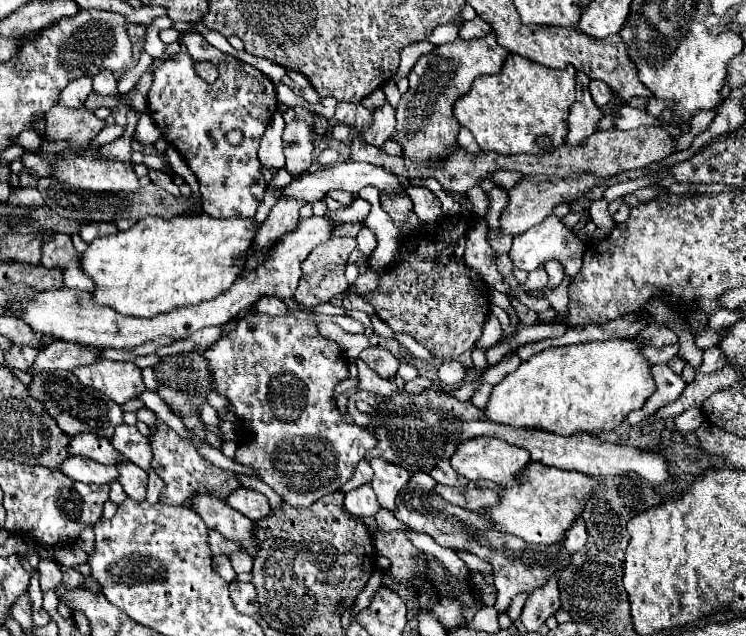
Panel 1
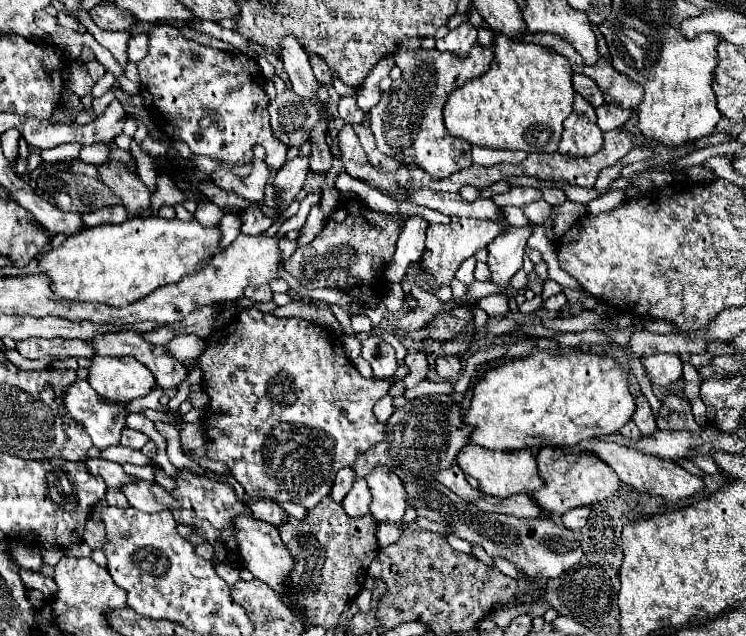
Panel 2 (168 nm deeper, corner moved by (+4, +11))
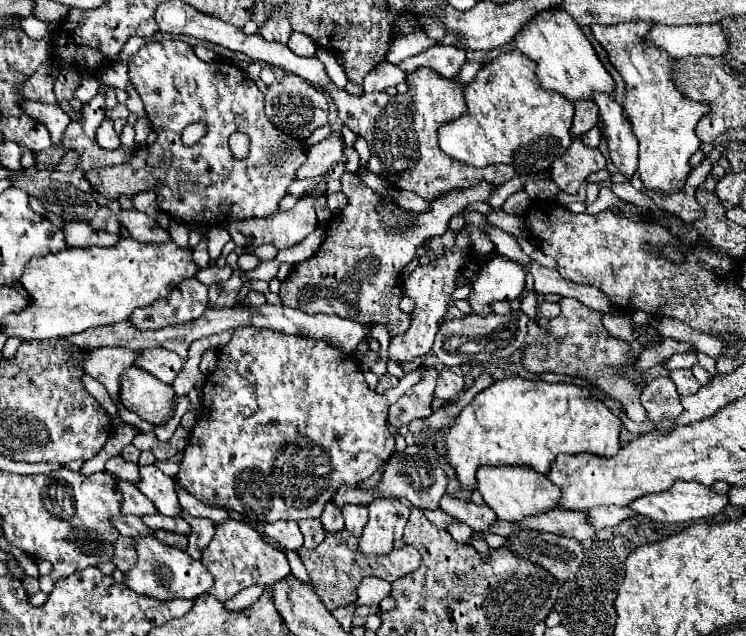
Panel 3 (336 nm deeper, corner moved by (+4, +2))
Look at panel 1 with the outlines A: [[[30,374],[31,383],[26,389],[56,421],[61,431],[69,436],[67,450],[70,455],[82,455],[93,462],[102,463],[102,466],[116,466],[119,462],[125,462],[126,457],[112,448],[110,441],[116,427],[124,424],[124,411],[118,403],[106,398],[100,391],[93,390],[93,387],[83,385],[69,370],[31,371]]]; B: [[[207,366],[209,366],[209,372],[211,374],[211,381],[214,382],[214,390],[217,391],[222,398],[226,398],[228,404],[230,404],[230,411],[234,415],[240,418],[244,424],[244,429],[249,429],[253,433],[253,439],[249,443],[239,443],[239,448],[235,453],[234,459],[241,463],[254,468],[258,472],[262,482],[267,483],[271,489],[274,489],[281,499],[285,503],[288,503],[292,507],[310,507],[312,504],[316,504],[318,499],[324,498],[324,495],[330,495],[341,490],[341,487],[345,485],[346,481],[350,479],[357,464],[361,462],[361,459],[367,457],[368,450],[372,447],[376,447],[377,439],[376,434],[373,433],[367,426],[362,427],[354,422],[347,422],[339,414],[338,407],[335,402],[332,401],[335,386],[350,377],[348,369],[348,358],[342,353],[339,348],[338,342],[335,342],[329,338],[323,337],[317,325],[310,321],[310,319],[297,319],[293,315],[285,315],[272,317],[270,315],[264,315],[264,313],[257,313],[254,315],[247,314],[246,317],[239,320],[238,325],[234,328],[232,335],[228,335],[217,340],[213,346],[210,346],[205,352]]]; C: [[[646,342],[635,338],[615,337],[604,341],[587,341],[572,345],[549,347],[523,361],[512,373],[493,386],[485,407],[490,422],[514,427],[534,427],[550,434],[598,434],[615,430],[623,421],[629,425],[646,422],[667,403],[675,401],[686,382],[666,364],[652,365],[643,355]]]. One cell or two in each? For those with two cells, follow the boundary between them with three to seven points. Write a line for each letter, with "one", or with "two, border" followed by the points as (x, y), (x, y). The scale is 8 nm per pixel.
A: two, border (69, 436), (78, 433), (92, 433), (106, 437), (109, 440)
B: one
C: two, border (651, 366), (649, 374), (656, 382), (655, 389), (642, 406), (631, 410), (624, 420)

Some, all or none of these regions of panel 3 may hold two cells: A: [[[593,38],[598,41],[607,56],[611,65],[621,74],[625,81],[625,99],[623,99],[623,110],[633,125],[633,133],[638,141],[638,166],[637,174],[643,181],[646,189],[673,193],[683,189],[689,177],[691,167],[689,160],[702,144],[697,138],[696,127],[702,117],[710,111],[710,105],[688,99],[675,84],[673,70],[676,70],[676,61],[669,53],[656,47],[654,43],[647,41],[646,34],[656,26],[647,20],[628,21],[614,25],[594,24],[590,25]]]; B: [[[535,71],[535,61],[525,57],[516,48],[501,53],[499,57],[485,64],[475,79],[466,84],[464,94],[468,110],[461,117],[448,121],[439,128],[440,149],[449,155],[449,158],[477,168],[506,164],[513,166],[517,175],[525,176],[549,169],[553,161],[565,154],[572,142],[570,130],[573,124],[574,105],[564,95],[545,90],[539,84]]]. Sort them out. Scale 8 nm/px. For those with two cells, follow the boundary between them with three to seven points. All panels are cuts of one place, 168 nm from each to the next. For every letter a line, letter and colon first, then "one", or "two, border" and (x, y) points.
A: one
B: one

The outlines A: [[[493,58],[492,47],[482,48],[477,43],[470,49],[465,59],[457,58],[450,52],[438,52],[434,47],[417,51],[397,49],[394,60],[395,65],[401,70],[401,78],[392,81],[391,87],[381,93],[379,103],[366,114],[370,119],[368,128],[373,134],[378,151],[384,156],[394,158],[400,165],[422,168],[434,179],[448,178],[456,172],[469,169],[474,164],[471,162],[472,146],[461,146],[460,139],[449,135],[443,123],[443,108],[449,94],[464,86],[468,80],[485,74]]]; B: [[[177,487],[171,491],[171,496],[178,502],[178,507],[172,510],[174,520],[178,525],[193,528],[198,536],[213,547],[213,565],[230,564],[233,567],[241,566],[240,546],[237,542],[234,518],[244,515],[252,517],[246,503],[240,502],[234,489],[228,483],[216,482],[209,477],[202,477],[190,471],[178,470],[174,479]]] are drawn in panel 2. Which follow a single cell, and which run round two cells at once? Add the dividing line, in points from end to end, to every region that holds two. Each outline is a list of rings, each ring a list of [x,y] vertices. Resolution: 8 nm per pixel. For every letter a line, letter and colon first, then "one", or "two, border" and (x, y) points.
A: one
B: one

